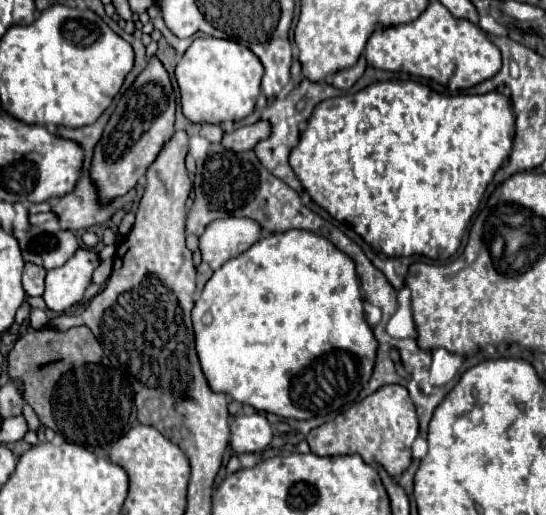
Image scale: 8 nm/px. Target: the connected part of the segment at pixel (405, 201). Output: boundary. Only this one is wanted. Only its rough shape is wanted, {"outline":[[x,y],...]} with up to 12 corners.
{"outline":[[378,81],[290,165],[388,257],[448,259],[514,139],[498,91]]}

